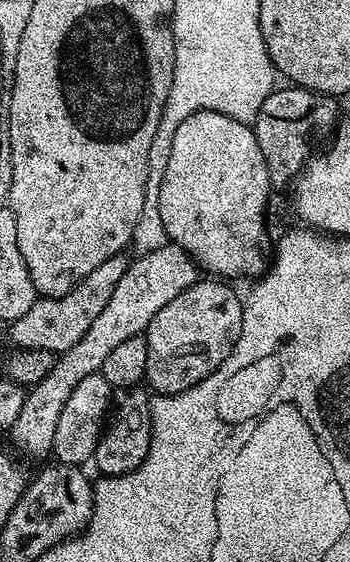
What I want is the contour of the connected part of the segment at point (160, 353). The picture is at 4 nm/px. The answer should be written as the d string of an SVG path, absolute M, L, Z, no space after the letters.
M218 278L199 279L188 290L176 294L176 298L172 298L146 327L148 366L145 383L157 395L180 394L196 386L221 366L236 346L242 333L244 300L226 284L229 283Z

